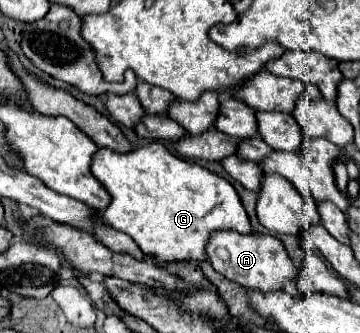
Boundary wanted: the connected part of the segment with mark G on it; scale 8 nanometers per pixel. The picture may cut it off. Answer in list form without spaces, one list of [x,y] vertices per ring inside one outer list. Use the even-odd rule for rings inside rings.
[[[152,142],[128,154],[100,148],[92,162],[94,176],[112,196],[104,220],[134,238],[146,256],[166,262],[204,262],[206,244],[216,230],[254,234],[248,214],[234,186],[210,170],[170,154],[160,142]]]

